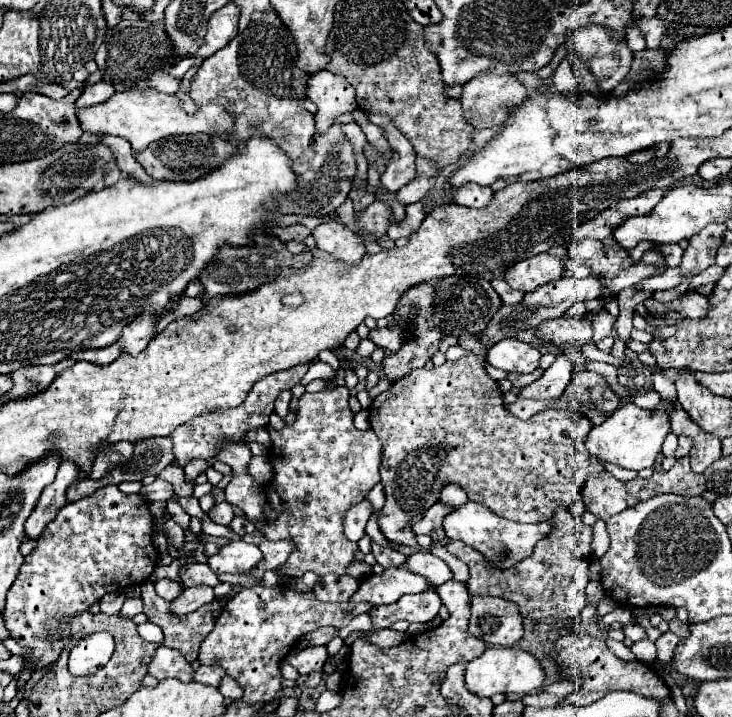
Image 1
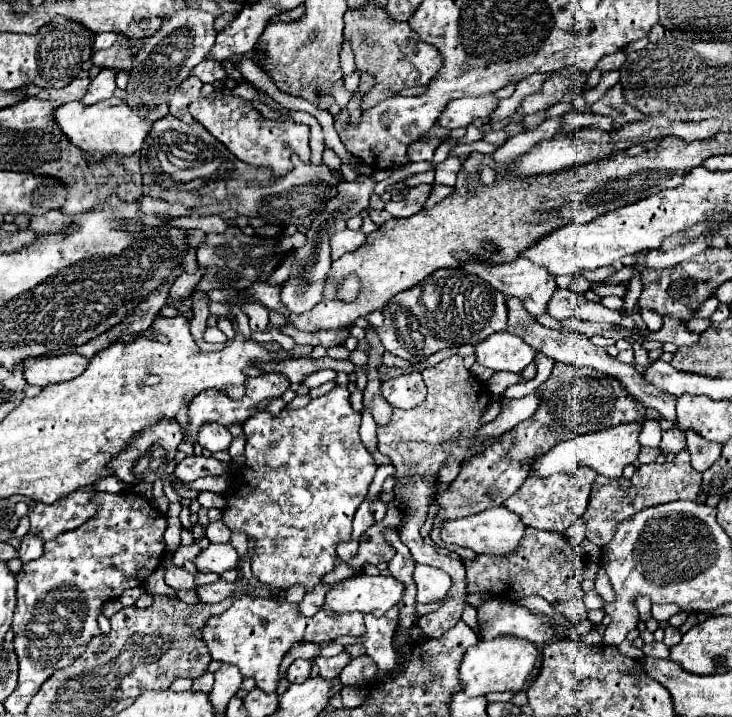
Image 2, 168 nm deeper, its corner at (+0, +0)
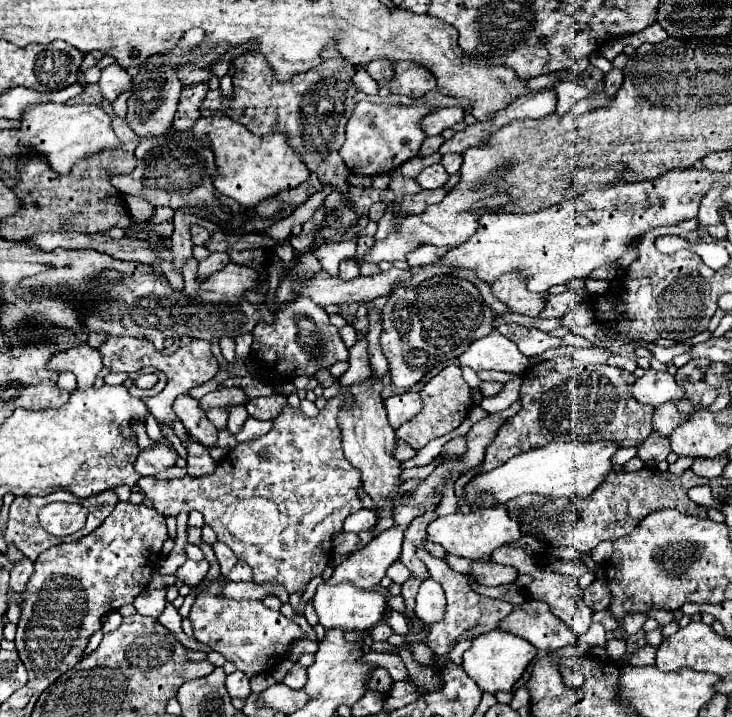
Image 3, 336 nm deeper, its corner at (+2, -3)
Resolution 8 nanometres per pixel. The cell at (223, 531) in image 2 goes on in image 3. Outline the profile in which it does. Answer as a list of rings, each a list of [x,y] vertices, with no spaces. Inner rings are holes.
[[[215,541],[213,543],[213,551],[215,551],[215,555],[217,555],[217,559],[219,559],[219,565],[221,565],[221,575],[223,577],[227,577],[227,573],[233,569],[233,565],[237,563],[237,557],[235,557],[235,553],[223,543],[223,541]]]

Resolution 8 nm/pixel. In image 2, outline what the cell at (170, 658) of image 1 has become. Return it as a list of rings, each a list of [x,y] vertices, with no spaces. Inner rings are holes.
[[[207,672],[207,674],[199,676],[199,678],[195,678],[195,680],[193,680],[193,688],[191,688],[191,690],[193,690],[193,692],[209,694],[209,692],[213,690],[213,674],[211,674],[211,672]]]

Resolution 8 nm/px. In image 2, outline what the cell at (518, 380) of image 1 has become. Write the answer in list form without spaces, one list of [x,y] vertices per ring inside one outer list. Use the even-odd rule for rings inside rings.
[[[495,372],[495,374],[491,376],[491,380],[487,382],[487,388],[489,388],[493,394],[501,396],[501,394],[507,390],[507,386],[517,384],[517,382],[521,382],[521,376],[519,376],[519,374],[513,374],[513,372]]]

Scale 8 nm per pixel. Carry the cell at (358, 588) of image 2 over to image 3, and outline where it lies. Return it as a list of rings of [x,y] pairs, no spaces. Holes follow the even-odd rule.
[[[343,581],[337,585],[323,583],[317,587],[317,593],[313,597],[313,607],[319,615],[319,623],[325,629],[371,629],[375,623],[381,621],[385,609],[387,609],[387,597],[385,593],[377,589],[361,589],[351,581]]]

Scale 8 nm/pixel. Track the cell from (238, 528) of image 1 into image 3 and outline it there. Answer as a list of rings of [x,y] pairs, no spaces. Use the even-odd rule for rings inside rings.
[[[237,561],[237,565],[227,575],[229,581],[251,581],[251,567],[245,561]]]

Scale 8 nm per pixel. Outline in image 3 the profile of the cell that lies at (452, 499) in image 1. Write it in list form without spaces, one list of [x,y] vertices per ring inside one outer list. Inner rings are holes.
[[[459,437],[459,439],[451,439],[449,443],[443,445],[443,453],[445,455],[451,455],[451,457],[457,457],[457,455],[463,455],[465,451],[465,437]]]

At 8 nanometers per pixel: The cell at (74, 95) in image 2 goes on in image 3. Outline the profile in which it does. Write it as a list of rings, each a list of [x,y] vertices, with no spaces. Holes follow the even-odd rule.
[[[85,83],[83,85],[83,91],[73,97],[71,101],[67,101],[69,105],[77,105],[77,103],[93,103],[93,105],[99,105],[101,103],[101,95],[99,95],[99,87],[95,83]]]

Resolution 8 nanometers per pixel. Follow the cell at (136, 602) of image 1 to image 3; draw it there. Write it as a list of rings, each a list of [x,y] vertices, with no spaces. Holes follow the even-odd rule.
[[[147,587],[133,601],[137,613],[143,613],[143,615],[149,615],[149,617],[159,617],[163,613],[163,609],[165,609],[165,603],[167,603],[165,587],[161,587],[161,589]]]

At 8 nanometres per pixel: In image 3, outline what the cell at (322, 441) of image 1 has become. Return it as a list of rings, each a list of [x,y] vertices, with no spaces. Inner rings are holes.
[[[351,393],[335,395],[327,399],[325,409],[319,411],[317,417],[307,417],[301,409],[287,405],[281,415],[277,415],[271,423],[271,431],[259,439],[237,443],[237,447],[227,455],[213,475],[207,477],[191,477],[185,475],[181,479],[157,481],[155,477],[141,477],[139,487],[153,501],[155,509],[161,515],[177,515],[181,511],[201,511],[205,523],[213,527],[217,539],[227,543],[233,553],[245,561],[253,569],[253,581],[257,585],[281,585],[287,593],[297,593],[305,587],[313,577],[321,575],[329,563],[331,555],[331,539],[335,533],[341,533],[343,521],[361,509],[359,487],[361,473],[353,467],[339,447],[337,433],[337,415],[341,407],[351,407]],[[259,451],[267,451],[269,459],[259,459]]]

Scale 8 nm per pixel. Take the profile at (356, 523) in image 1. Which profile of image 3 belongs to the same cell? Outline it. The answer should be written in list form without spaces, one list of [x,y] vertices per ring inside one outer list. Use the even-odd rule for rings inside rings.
[[[359,509],[357,513],[353,513],[353,515],[349,515],[349,517],[345,519],[343,529],[345,529],[345,531],[351,531],[351,533],[361,533],[363,529],[373,527],[375,521],[377,521],[377,513],[369,511],[369,509]]]

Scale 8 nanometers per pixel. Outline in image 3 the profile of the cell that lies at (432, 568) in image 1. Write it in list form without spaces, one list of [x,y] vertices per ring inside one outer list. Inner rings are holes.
[[[425,579],[417,593],[415,603],[415,615],[425,623],[435,623],[437,619],[443,619],[443,607],[445,607],[445,591],[435,579]]]

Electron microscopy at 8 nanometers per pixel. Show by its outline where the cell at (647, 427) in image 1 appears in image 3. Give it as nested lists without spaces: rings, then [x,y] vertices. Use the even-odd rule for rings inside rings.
[[[597,441],[597,443],[549,443],[547,447],[539,447],[535,451],[517,455],[509,459],[505,465],[489,471],[479,473],[465,485],[465,503],[471,507],[479,505],[479,497],[483,493],[491,493],[497,505],[507,503],[507,499],[515,499],[523,493],[539,493],[549,497],[583,497],[591,495],[597,489],[607,473],[611,471],[613,463],[611,457],[617,451],[615,441]]]

